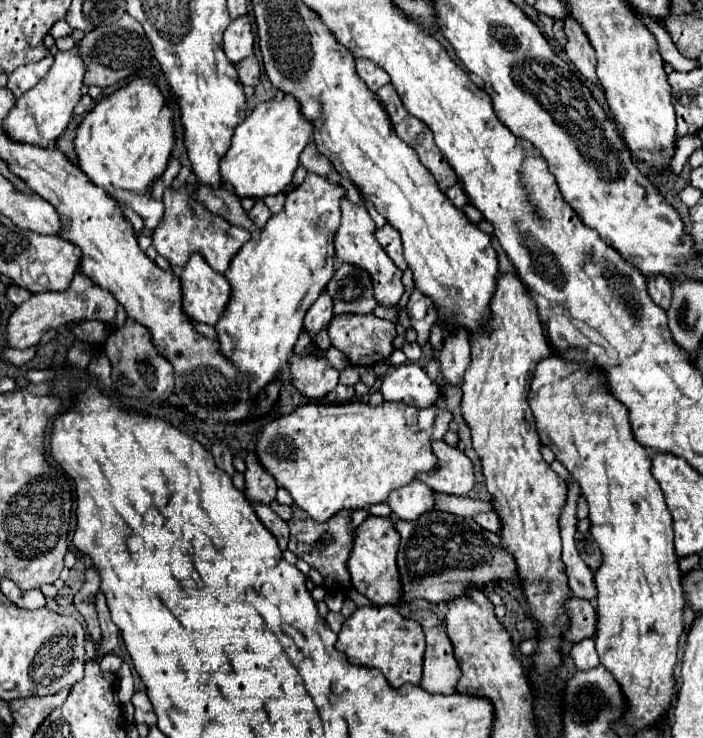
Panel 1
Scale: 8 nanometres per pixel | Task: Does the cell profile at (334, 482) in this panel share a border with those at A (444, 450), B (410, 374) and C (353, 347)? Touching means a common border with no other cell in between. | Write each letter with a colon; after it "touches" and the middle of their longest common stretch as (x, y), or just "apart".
A: touches (435, 457)
B: touches (411, 405)
C: apart

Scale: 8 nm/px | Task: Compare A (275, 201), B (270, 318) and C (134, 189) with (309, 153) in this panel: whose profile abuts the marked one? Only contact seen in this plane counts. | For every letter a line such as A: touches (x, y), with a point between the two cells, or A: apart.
A: apart
B: touches (317, 174)
C: apart

